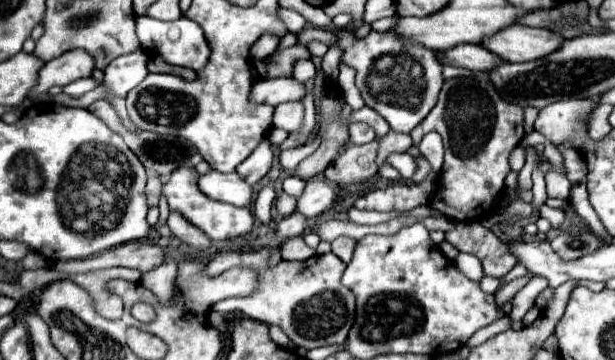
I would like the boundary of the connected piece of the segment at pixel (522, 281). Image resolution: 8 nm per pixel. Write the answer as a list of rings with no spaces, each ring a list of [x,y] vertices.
[[[526,274],[524,278],[518,278],[518,280],[514,280],[514,282],[510,282],[508,286],[504,286],[498,294],[496,294],[496,303],[499,308],[502,308],[503,304],[506,304],[522,286],[526,286],[526,282],[532,278],[532,274]]]

